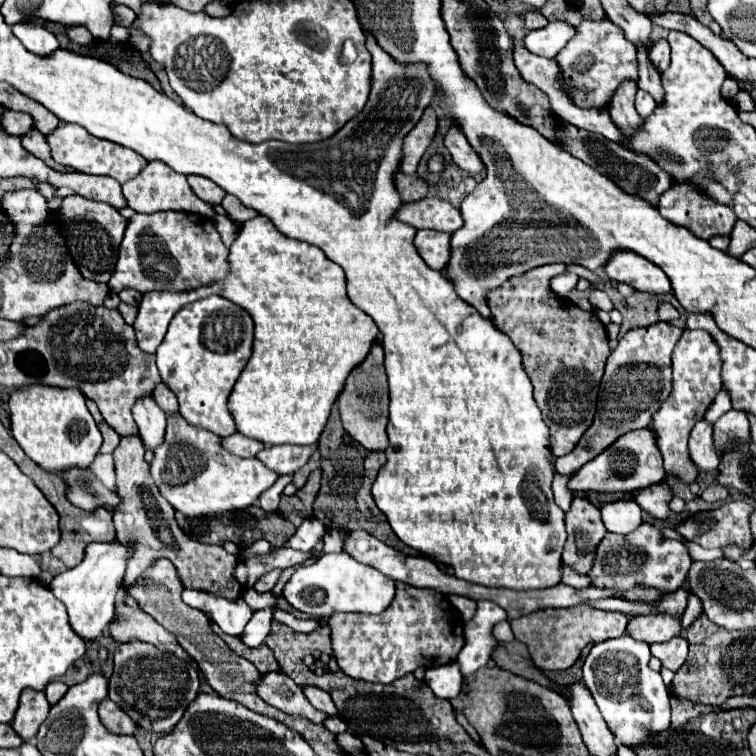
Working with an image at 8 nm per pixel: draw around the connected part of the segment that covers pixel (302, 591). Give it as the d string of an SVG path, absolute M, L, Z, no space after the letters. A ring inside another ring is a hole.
M345 552L322 554L310 566L298 568L286 582L282 596L292 608L310 616L330 616L334 612L362 612L380 614L394 598L394 580L380 574L376 568L366 566Z

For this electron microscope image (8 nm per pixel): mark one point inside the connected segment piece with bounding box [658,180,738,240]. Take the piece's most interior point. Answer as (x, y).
(683, 205)

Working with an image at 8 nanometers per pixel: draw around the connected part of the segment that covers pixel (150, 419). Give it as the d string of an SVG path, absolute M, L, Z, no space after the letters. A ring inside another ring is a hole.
M138 398L134 404L132 416L138 424L142 442L146 448L154 450L158 444L162 444L164 438L164 428L166 428L166 414L162 408L156 406L154 398Z

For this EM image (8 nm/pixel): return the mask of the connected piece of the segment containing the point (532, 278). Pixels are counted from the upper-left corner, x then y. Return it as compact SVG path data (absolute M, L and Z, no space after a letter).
M563 263L540 266L510 278L510 282L486 294L498 330L506 332L522 354L522 366L534 386L534 400L550 428L554 456L572 452L592 424L600 378L610 354L606 326L598 316L580 310L568 298L552 294L550 279L565 270Z

